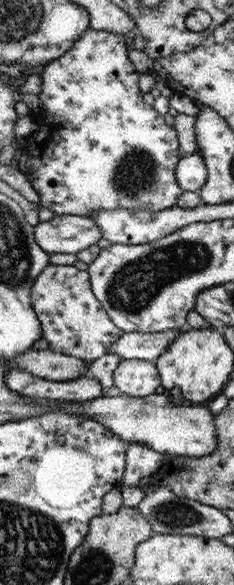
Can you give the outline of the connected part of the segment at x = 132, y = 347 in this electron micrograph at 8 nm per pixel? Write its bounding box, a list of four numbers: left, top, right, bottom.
[112,326,188,362]

